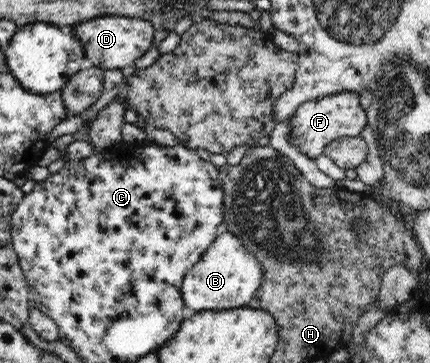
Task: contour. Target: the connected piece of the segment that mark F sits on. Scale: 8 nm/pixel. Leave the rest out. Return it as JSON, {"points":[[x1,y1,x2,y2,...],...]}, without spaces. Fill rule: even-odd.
{"points":[[345,91,316,101,307,101,295,111,289,124,289,144,309,160,316,160,325,154,325,149,335,139,357,137,367,125,367,115,361,110,359,96]]}

